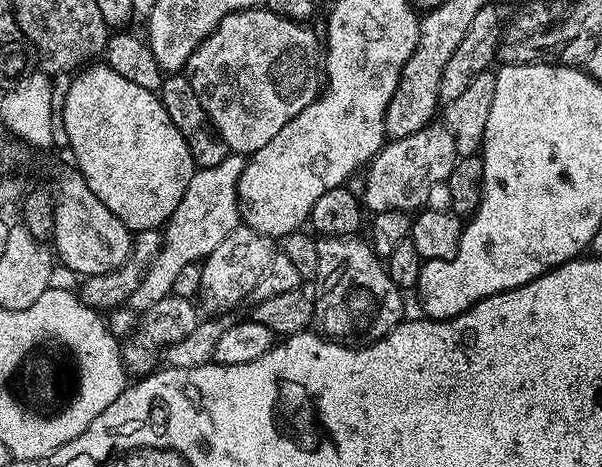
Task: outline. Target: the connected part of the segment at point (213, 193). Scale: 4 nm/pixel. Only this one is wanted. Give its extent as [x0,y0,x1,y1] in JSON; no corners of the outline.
[127,153,245,311]

